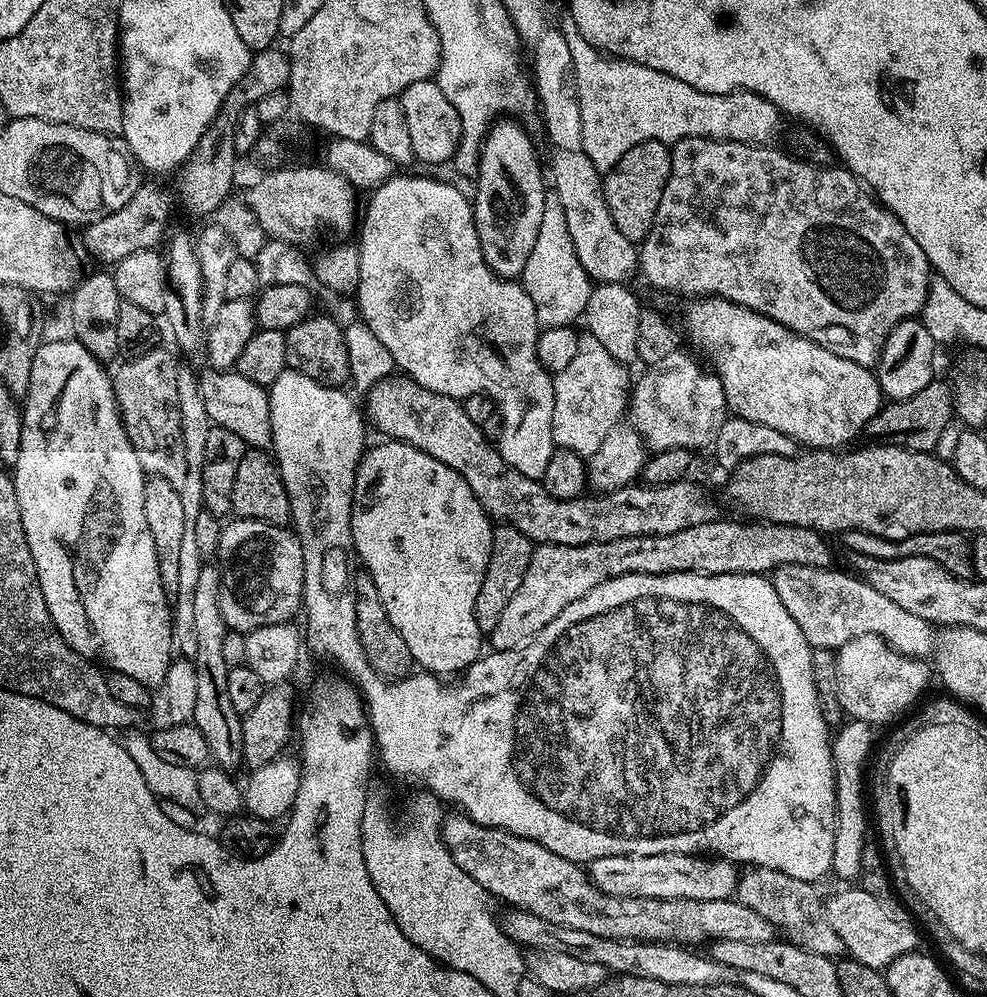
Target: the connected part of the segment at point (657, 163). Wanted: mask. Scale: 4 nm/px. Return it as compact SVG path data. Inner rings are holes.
M647 140L631 148L603 177L606 206L613 216L618 233L633 242L642 242L654 226L662 190L670 178L672 153L669 145L658 140Z

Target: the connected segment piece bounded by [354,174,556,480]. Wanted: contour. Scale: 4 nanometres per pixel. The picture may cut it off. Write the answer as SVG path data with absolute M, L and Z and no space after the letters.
M392 175L382 186L371 189L368 200L368 209L363 209L362 223L359 225L360 240L360 265L358 274L360 284L356 287L354 299L360 307L363 323L374 332L374 337L382 342L390 352L395 367L403 375L409 376L418 386L426 390L441 392L444 396L455 396L457 400L467 401L467 396L489 396L486 397L495 404L496 410L500 413L501 434L498 441L500 456L508 464L509 468L518 470L518 474L526 474L526 478L540 480L543 477L546 465L550 463L554 451L552 442L552 419L554 418L554 386L553 377L538 362L536 343L541 334L541 326L536 317L534 302L526 294L526 290L516 280L504 280L486 266L482 260L482 250L478 242L478 230L472 217L472 205L466 202L464 196L456 188L448 188L444 180L431 180L428 176L400 176Z

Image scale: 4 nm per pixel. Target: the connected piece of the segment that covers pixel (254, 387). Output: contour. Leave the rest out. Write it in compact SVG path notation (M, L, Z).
M235 370L207 371L199 373L198 379L202 402L206 402L206 414L210 414L213 425L234 430L234 434L238 434L248 448L267 449L272 443L268 388L250 382L250 378Z

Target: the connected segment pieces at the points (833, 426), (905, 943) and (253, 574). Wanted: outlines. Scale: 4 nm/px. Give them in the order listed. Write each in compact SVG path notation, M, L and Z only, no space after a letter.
M696 298L689 304L692 305L684 312L683 331L687 337L688 334L692 338L702 337L712 351L716 359L714 371L722 382L731 415L782 430L782 434L808 450L840 450L851 445L848 443L859 432L863 433L868 423L880 413L882 393L871 367L850 362L821 344L797 336L789 328L729 300Z
M844 886L841 892L823 901L824 917L834 926L834 934L842 938L847 955L871 968L887 969L889 964L907 952L917 951L916 928L918 924L911 915L898 918L898 914L888 912L880 900L866 894L859 886Z
M232 518L227 523L218 537L218 567L220 609L229 629L247 634L262 626L291 621L292 615L301 611L304 598L302 546L295 531L261 520Z

